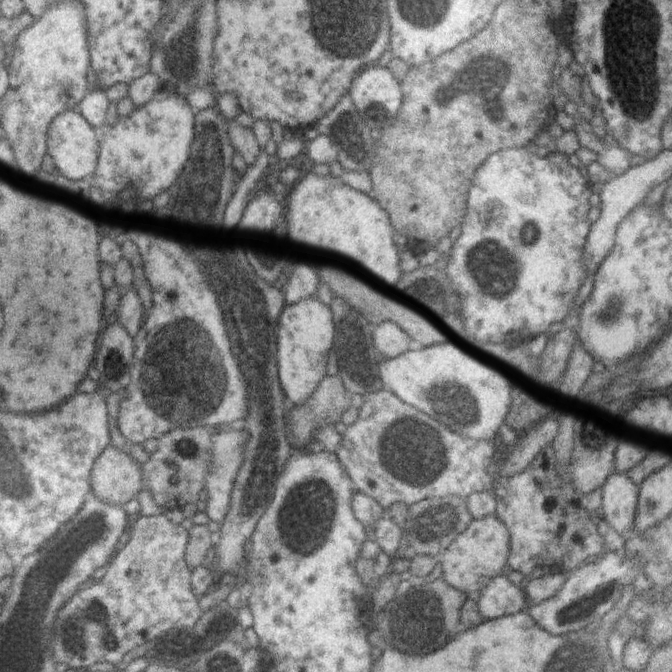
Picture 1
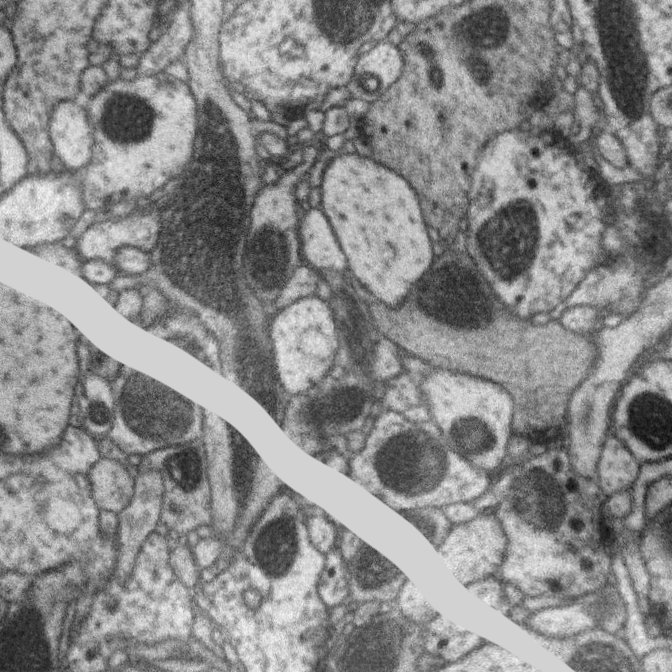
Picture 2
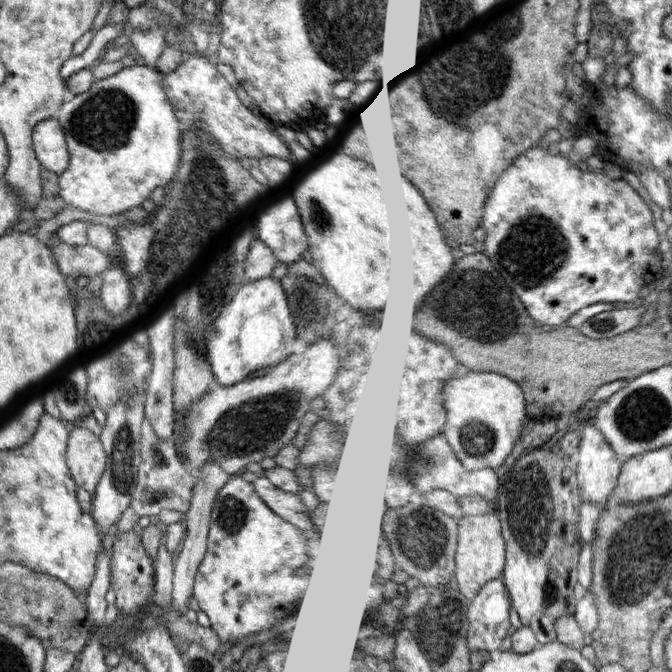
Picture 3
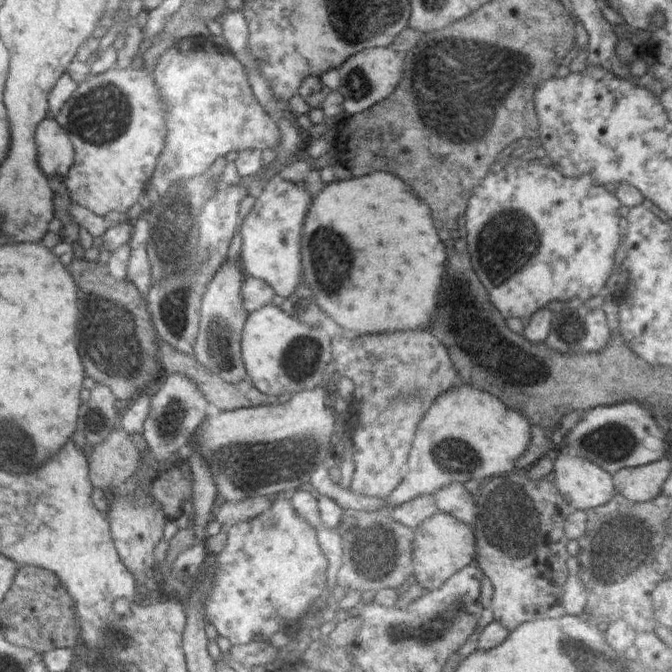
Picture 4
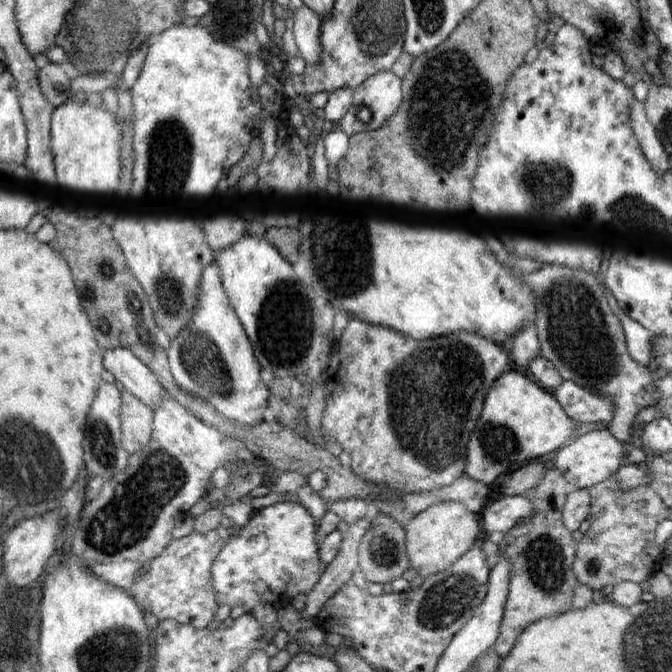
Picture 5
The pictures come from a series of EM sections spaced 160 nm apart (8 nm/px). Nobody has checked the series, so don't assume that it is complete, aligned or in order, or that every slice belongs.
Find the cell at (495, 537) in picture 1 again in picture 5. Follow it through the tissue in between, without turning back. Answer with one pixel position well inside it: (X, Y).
(439, 536)

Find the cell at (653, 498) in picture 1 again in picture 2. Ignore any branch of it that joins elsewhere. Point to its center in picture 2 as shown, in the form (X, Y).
(663, 494)

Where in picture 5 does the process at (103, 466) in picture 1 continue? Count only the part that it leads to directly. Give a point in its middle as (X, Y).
(136, 423)

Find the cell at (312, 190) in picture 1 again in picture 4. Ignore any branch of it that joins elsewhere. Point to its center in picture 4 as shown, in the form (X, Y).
(373, 252)

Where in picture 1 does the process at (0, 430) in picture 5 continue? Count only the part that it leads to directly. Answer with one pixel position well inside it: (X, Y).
(20, 279)

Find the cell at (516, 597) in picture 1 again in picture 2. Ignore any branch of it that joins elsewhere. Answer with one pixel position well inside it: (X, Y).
(454, 635)

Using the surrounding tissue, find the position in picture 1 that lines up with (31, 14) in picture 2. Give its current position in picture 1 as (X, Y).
(24, 33)

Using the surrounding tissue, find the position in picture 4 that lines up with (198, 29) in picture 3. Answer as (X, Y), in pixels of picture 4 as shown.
(211, 22)

